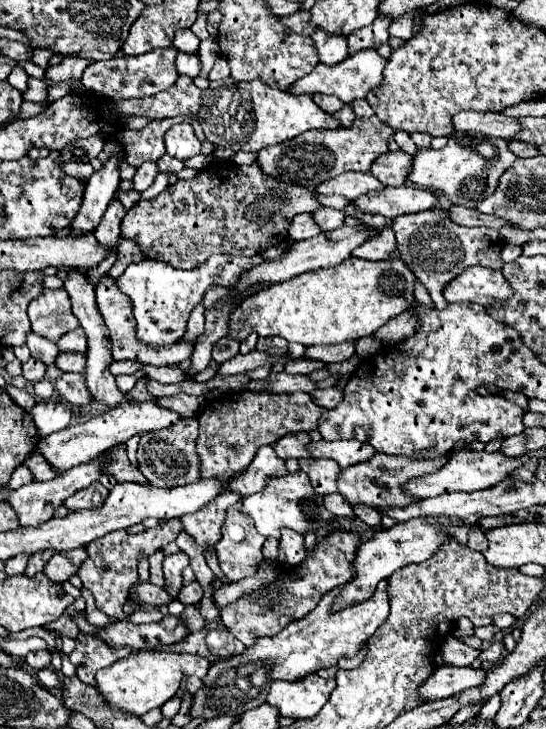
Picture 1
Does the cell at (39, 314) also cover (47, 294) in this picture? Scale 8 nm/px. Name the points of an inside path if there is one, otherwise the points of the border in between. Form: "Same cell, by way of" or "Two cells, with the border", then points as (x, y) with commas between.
Same cell, by way of (51, 307)

